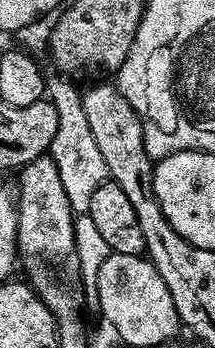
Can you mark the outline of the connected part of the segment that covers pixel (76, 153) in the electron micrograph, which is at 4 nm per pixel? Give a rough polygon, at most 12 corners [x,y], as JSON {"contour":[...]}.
{"contour":[[53,75],[58,128],[48,154],[75,214],[108,179],[81,92]]}

